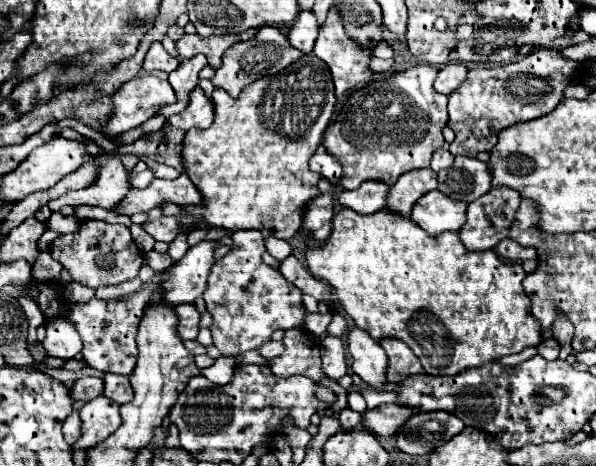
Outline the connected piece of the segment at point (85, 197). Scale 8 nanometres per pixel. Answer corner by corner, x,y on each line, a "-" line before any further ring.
104,158
102,164
104,170
100,172
98,182
94,186
88,186
78,192
68,192
66,196
50,200
48,208
56,212
66,204
70,206
90,204
90,206
102,206
106,210
114,210
131,189
129,176
118,158
110,158
110,160

